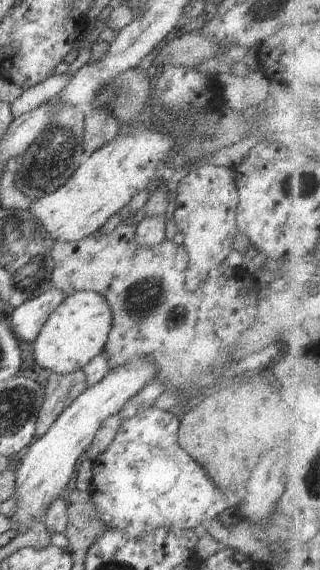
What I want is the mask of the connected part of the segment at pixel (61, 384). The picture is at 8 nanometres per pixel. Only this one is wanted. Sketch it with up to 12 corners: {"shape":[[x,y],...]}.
{"shape":[[53,372],[36,419],[39,438],[86,390],[85,372]]}

